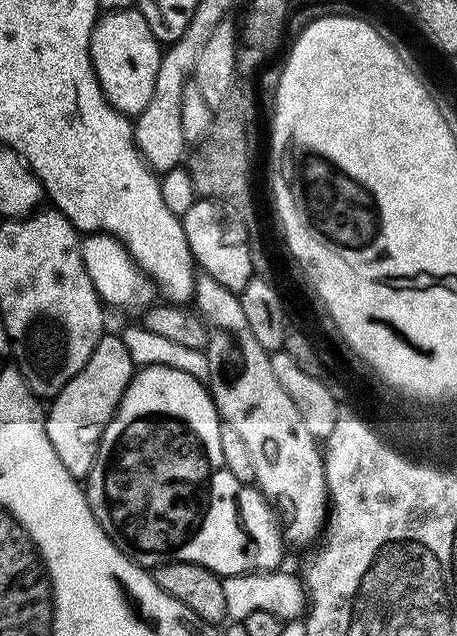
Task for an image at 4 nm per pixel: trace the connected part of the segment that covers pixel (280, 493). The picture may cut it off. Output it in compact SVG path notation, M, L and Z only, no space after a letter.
M200 273L196 276L195 303L195 310L210 328L206 348L209 359L206 386L216 405L216 411L223 422L234 425L235 431L242 436L242 442L250 449L254 457L255 486L266 500L274 504L282 524L283 538L296 547L304 547L312 542L315 544L325 530L330 510L328 486L324 476L324 457L318 440L307 431L306 425L302 425L302 416L299 415L294 401L290 401L290 393L286 393L286 389L282 389L278 382L278 377L274 377L274 369L270 369L271 354L264 351L262 345L258 345L254 333L250 333L246 313L242 313L239 294L226 289L226 285L218 285L214 277Z

